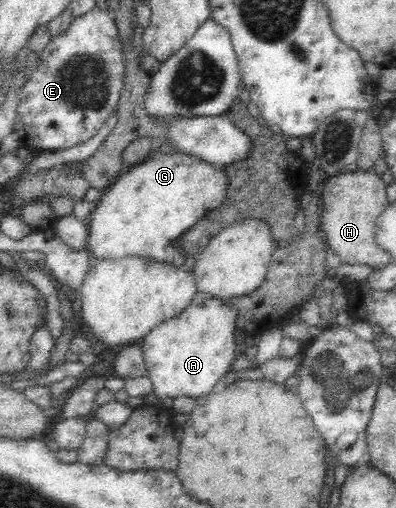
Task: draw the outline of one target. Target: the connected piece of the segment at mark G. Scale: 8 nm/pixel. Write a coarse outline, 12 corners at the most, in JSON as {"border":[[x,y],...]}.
{"border":[[148,157],[102,190],[92,259],[182,267],[174,242],[222,204],[218,166]]}

